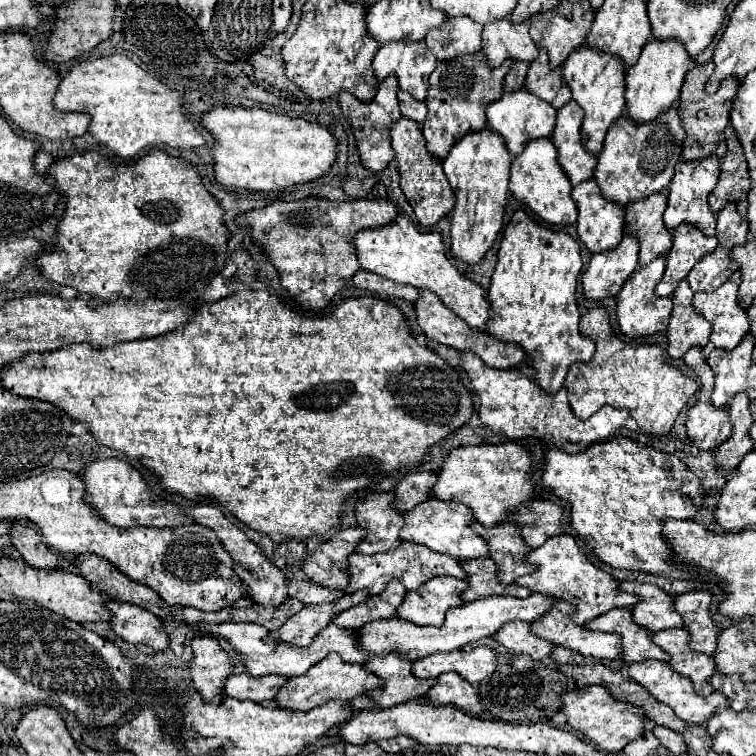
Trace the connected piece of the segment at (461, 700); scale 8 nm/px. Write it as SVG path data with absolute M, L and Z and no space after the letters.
M449 672L437 678L437 688L429 690L427 696L431 704L451 704L465 710L467 714L477 716L485 712L485 704L477 688L479 686L473 686L471 682L461 678L457 672Z

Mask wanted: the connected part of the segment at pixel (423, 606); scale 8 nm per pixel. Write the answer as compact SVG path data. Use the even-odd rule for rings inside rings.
M431 578L421 590L407 592L397 616L419 626L441 626L447 610L463 606L463 590L467 582L457 578Z

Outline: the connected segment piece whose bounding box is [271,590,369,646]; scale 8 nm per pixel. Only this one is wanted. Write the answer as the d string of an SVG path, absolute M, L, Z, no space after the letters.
M357 590L345 594L337 602L325 602L315 606L303 606L295 616L291 616L277 632L271 632L277 642L289 642L295 646L309 646L311 640L343 610L349 610L369 598L369 590Z

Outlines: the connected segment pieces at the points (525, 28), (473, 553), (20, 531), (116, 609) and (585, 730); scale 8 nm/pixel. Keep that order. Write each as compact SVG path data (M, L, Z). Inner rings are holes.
M507 18L499 22L489 22L483 28L483 52L491 66L499 66L503 60L535 60L539 54L537 44L529 36L529 18L515 24Z
M431 498L425 504L419 504L413 510L405 512L405 528L401 530L401 540L423 544L435 552L451 554L461 562L479 556L489 556L489 544L485 542L485 538L471 530L471 522L475 520L473 510L469 510L469 506L463 506L461 502L445 502Z
M13 524L13 528L9 530L11 538L13 538L13 544L15 548L23 554L25 562L33 568L39 568L39 570L57 570L57 562L61 560L57 556L57 552L53 548L49 548L47 544L43 544L41 540L41 534L27 526L27 524Z
M113 600L109 604L109 610L113 610L111 628L125 642L149 644L155 650L167 650L169 648L171 640L169 640L169 634L165 630L163 620L157 618L147 608L133 606L129 602Z
M587 686L565 694L561 710L567 714L567 722L573 730L585 734L599 750L605 750L607 754L619 754L629 742L645 736L645 710L613 698L605 686Z

